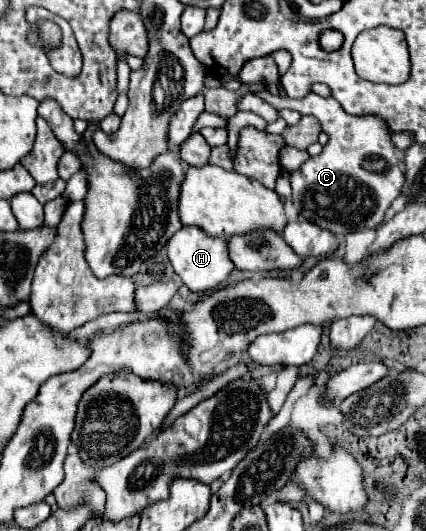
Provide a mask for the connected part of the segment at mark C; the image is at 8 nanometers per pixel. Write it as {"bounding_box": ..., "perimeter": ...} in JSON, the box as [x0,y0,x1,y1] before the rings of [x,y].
{"bounding_box":[259,91,405,235],"perimeter":[[[269,91],[259,93],[267,103],[277,109],[293,109],[297,113],[313,115],[319,119],[319,125],[329,135],[329,143],[315,157],[309,157],[301,169],[289,173],[293,187],[293,207],[299,211],[299,217],[329,229],[335,235],[347,235],[349,231],[375,229],[389,205],[397,199],[405,175],[399,159],[395,159],[395,147],[391,143],[391,133],[377,117],[359,117],[347,114],[332,97],[319,97],[315,93],[305,95],[303,99],[275,97]]]}

